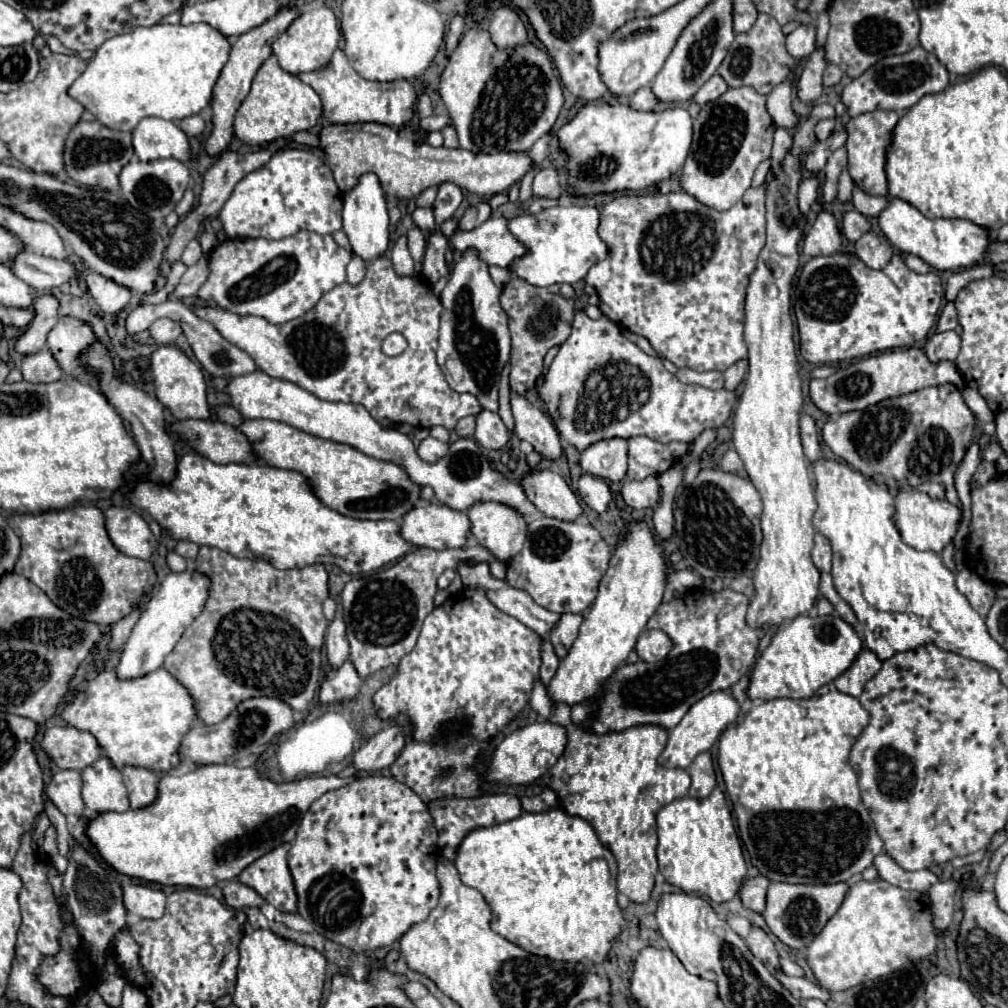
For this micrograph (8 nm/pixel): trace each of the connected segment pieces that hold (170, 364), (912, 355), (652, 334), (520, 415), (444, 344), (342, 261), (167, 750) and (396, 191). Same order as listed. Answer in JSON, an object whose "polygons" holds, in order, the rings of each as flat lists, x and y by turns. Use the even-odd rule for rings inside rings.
{"polygons":[[[159,346,151,354,151,374,157,400,171,410,173,418,209,418,209,406,205,398,205,378,199,364,189,360,177,346]],[[897,348,861,358,845,368,839,368,825,380,811,380,809,390,811,400,819,410,823,410,825,414,843,414,851,410,863,410,887,398,897,398,927,386,941,386,941,384,955,384,957,388,963,388,963,378,955,362,951,360,931,362,925,350,921,348]],[[777,128,775,130,773,152,771,152,773,168,767,172,765,182,759,188,749,188,745,192,745,198,739,204,735,204,731,210,725,210,725,212,713,210,713,208,697,202,687,192,671,192,668,194,657,194,657,196,633,196,633,194,625,194,625,196,619,196,619,198,611,200,609,204,605,204,601,208,601,222,599,222,599,230,597,232,599,232,599,238,607,244,607,258,601,260,601,262,597,262,597,264,593,264,591,270,585,276,585,282,593,284,595,290,597,290,597,294,599,294,599,302,601,302,599,308,601,308,601,312,609,320,613,320,619,326,631,330,633,334,639,334,639,336,647,338,651,342,651,346,655,348,655,352,659,352,663,358,671,360,677,368,693,368,697,372,705,372,705,370,725,372,733,362,747,358,747,344,745,344,745,338,743,338,743,328,745,328,745,294,747,294,745,290,749,286,751,274,755,272,757,256,759,256,759,252,765,246,765,226,767,226,767,220,765,220,765,214,767,214,765,194,767,194,767,186,775,178,775,172,781,168,781,162,789,154,789,148,791,148,791,134,785,128],[735,224,741,224,741,238,735,234]],[[511,392,511,408,515,416,515,434,527,440,545,460,561,460,563,444,545,412,517,392]],[[469,250,453,266,447,286,441,292,441,328,437,364,441,366,447,384,455,392,469,392,477,396,483,408,497,412,497,390,501,372,509,362,511,334,509,318,499,304,501,290,493,284,487,264,477,258,475,250]],[[301,230,289,238,267,240,267,238,235,238,221,242,209,256,211,276,199,288,197,296,201,300,213,300,217,306,235,312,235,314,255,314,263,316,271,324,283,324,293,318,303,316,311,310,331,288,343,284,347,280,345,268,351,262,353,254,335,244,335,240,325,234,315,234,309,230]],[[105,632,93,650,93,658,103,664,103,672,91,680,83,680,75,688,71,700,65,702,61,718,67,726,93,734,99,748,115,768,141,766,147,770,167,772,179,764,177,748,195,722,193,698,165,668,157,668,133,680,121,680,115,672,121,650,107,652,109,642,111,632]],[[357,122,357,124,329,124,321,130,321,148,329,154,329,168,333,170,339,190,351,192,359,178,373,172,387,196,399,200,417,198,423,190,437,186,441,182,455,182,467,192,491,198,505,192,511,184,521,180,533,166,525,152,499,152,499,154,473,154,463,148,449,150,445,146,433,148,421,136,415,134,411,126,391,128,377,122]]]}

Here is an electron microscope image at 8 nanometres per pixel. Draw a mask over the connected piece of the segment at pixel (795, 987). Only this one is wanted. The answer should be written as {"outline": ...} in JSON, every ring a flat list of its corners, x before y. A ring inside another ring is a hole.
{"outline":[[773,970,773,976,799,1000,805,1000,805,998,819,998,823,1002,829,1000,829,992,823,990,821,986,809,982,807,978,793,978,793,976,783,974,781,970]]}

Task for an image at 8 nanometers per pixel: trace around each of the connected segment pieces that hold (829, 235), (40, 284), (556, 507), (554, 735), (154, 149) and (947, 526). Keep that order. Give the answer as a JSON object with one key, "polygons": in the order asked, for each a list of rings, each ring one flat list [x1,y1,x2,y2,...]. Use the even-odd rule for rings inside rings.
{"polygons":[[[821,208,817,212,817,218,803,240,803,252,807,256,831,256,837,254,841,248,841,232,837,226,837,220,833,212,827,208]],[[29,250,17,252,9,268,19,280,23,280,39,292,51,292,75,276,71,262,45,258]],[[549,468,527,472,521,478,521,488,545,516,571,522,583,514,579,500,567,482]],[[541,720,525,728,519,728,513,734,505,736,503,742,495,748,495,752,489,758,489,768,485,772,485,778,487,782,493,784,529,784,535,778,543,776,549,770,549,766,557,762,557,758,565,750,565,744,567,744,567,734,565,728,561,728,559,724]],[[143,118,133,130,133,150,141,162,159,158,187,160,189,138,181,132,175,122,161,118]],[[899,492,895,498,895,526,899,528,899,534,905,544,913,546,915,550,931,550,941,552,945,546,953,542,953,536,957,532,957,524,961,518,961,510,939,498,931,498,921,492]]]}

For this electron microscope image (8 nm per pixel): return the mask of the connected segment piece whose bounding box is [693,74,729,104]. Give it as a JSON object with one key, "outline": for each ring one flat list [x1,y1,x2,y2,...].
{"outline":[[713,74,713,76,697,90,697,94,693,96,693,100,695,100,697,104,707,104,707,102,711,102,711,100,717,100,727,88,729,88,727,82,725,82,719,74]]}

